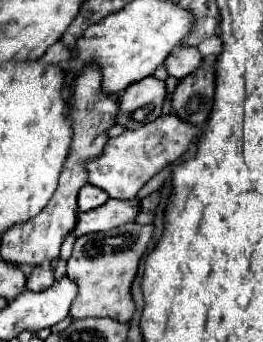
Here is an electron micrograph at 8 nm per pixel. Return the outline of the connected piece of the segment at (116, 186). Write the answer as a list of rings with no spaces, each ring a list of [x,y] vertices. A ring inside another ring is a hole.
[[[174,114],[160,116],[156,122],[150,122],[140,130],[124,130],[120,136],[106,142],[100,156],[86,162],[88,182],[102,188],[110,198],[132,200],[152,176],[156,176],[166,164],[176,162],[190,148],[198,132],[200,128],[180,122],[180,118],[176,118]]]

